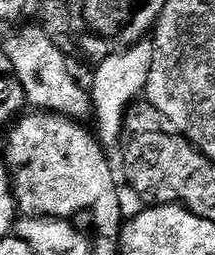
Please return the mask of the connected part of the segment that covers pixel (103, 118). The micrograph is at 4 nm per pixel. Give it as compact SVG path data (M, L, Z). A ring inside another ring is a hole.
M144 40L102 59L95 70L95 83L89 86L89 93L93 103L93 122L99 125L97 137L104 147L118 143L123 137L123 118L127 114L127 107L136 101L146 91L149 80L149 68L153 64L154 41Z

